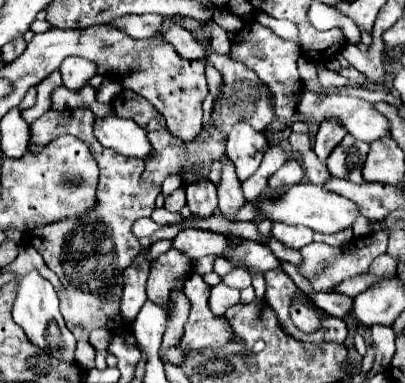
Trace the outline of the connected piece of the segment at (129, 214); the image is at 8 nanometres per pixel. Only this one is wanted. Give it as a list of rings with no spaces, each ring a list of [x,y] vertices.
[[[66,109],[48,111],[32,123],[30,151],[40,151],[54,137],[70,133],[84,141],[100,167],[98,181],[98,207],[84,215],[64,219],[54,225],[46,225],[28,233],[28,243],[32,243],[44,257],[46,265],[58,275],[64,285],[60,297],[60,311],[68,329],[110,329],[122,331],[130,327],[120,315],[120,295],[122,295],[122,271],[140,253],[142,245],[132,235],[132,225],[140,217],[150,217],[154,211],[154,199],[160,195],[160,187],[142,181],[144,161],[134,157],[124,157],[100,145],[94,137],[94,115],[90,109]]]

